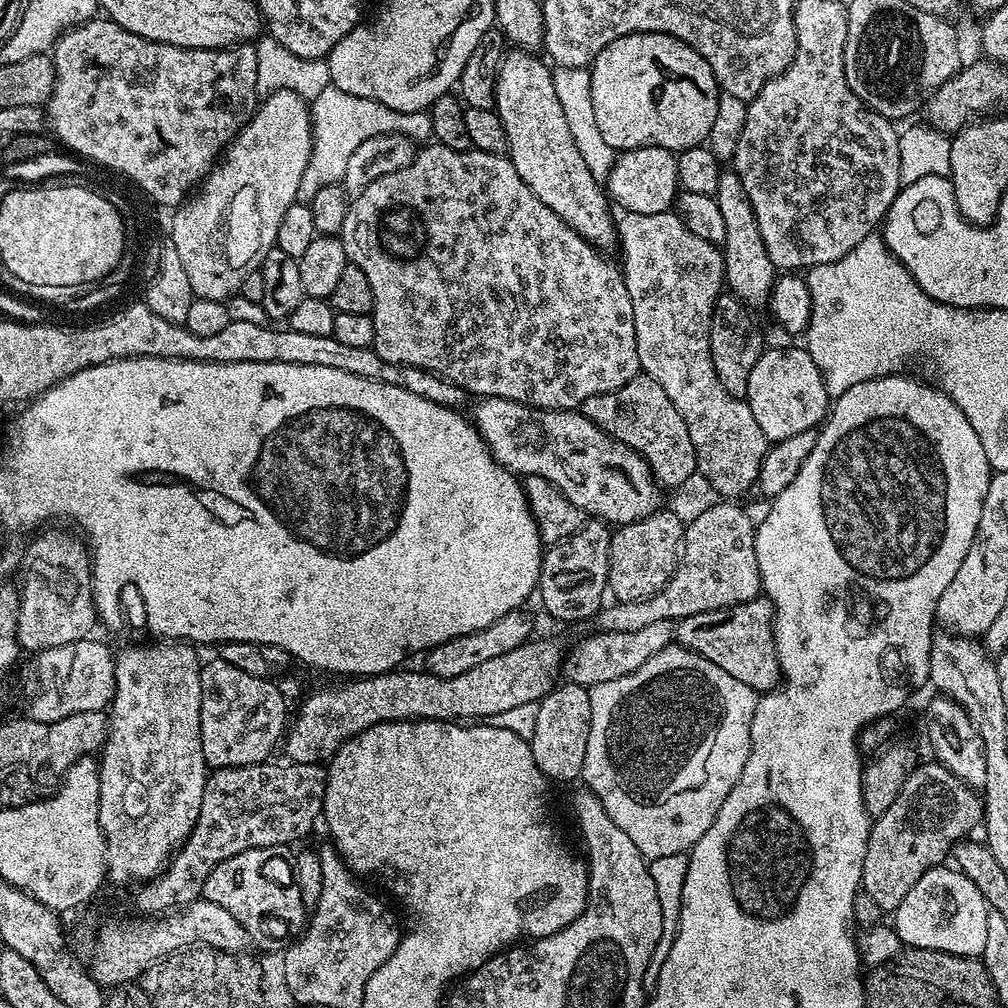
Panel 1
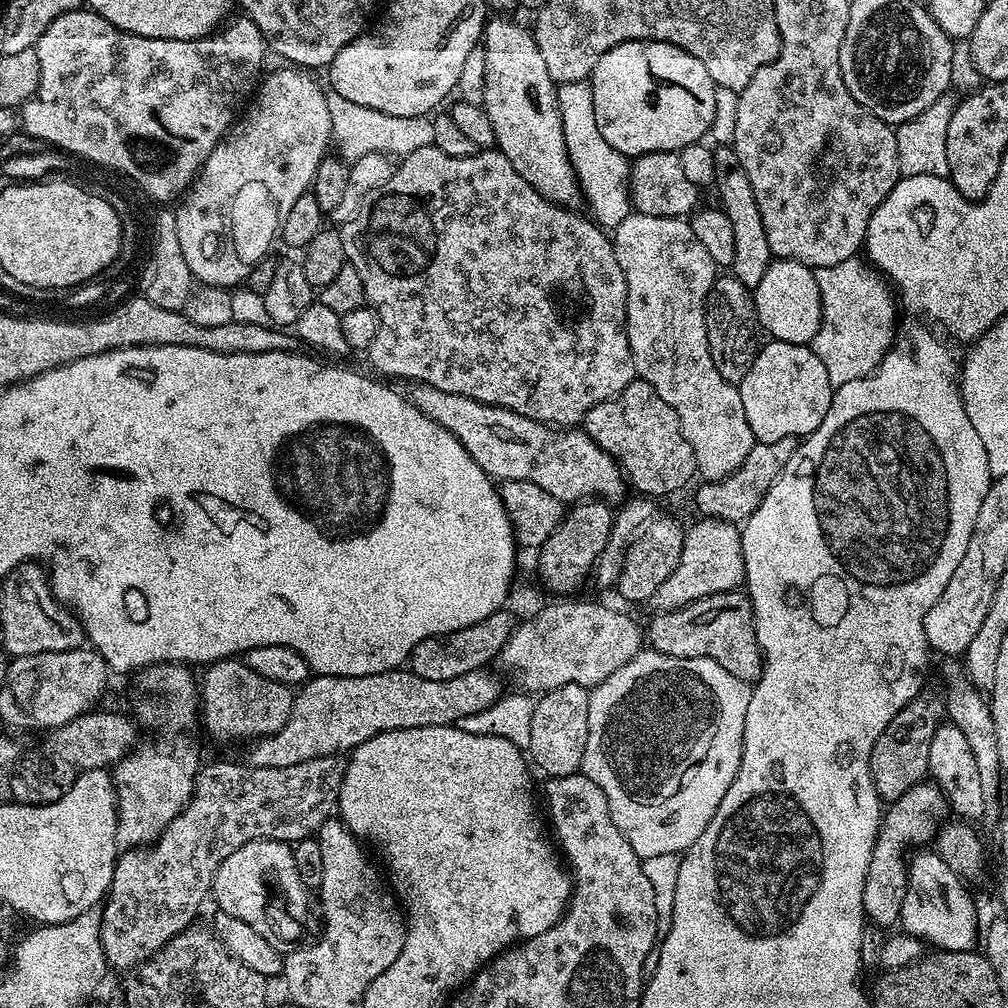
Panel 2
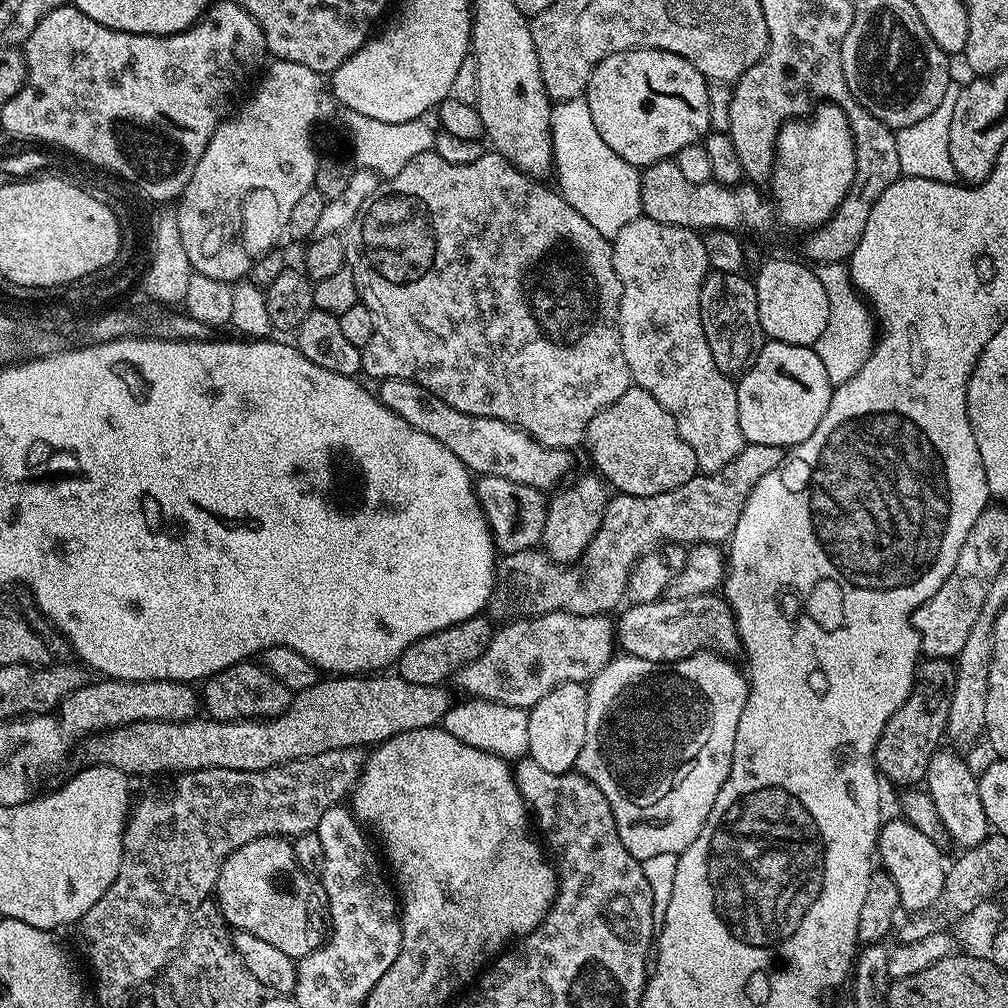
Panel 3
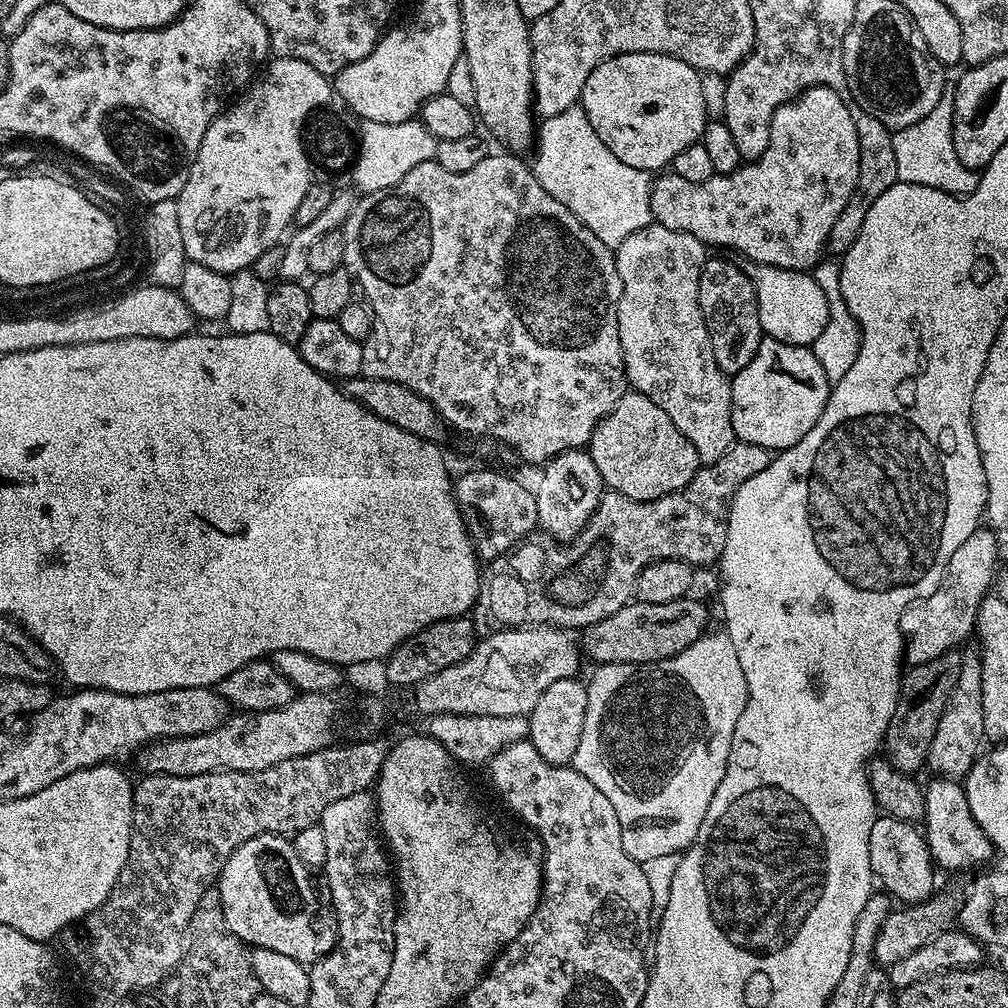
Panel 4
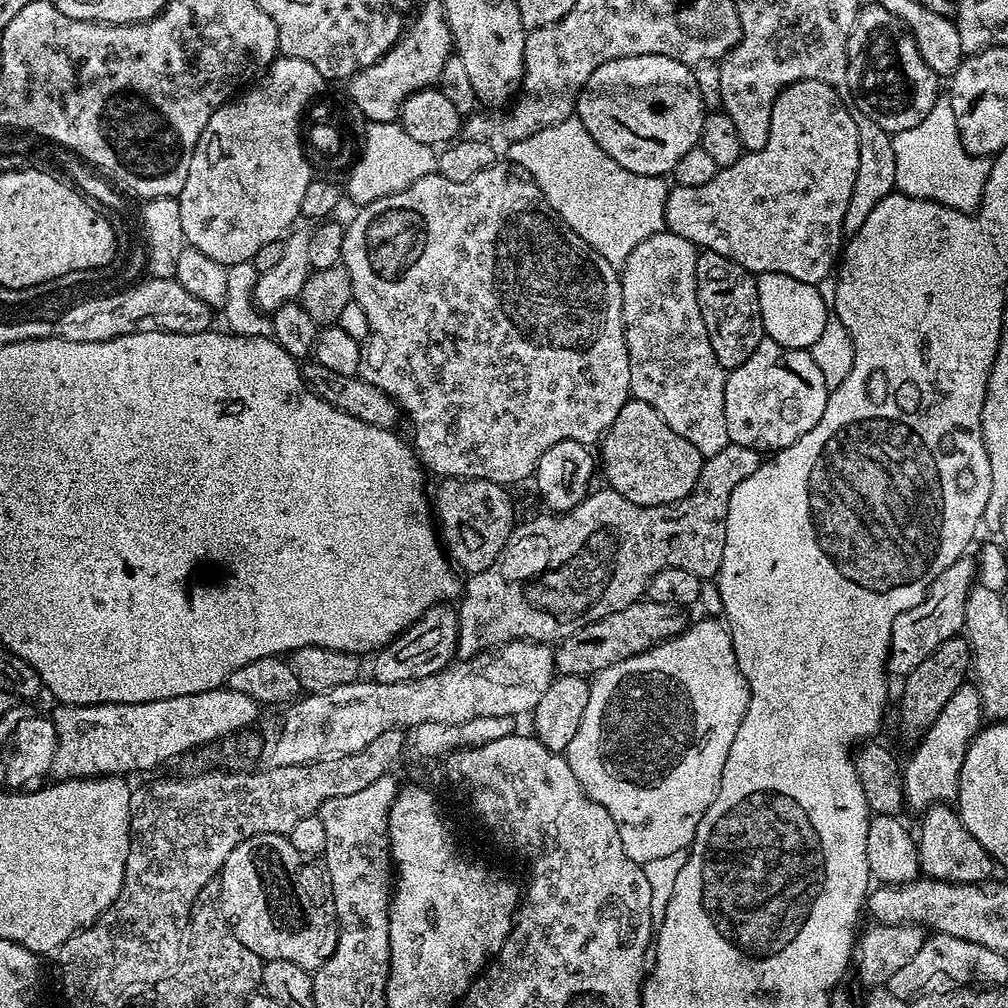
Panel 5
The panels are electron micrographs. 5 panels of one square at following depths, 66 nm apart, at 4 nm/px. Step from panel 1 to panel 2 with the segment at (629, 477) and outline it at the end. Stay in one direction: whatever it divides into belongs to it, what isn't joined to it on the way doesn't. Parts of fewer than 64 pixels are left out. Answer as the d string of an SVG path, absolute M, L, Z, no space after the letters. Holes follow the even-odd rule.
M418 382L409 388L412 389L406 392L408 403L454 434L470 458L474 458L474 462L478 462L478 466L482 466L493 481L529 480L534 482L534 486L542 486L546 494L558 498L565 506L589 498L605 502L625 499L626 477L620 465L579 427L561 430L522 414L514 414L512 410L443 392L429 384Z

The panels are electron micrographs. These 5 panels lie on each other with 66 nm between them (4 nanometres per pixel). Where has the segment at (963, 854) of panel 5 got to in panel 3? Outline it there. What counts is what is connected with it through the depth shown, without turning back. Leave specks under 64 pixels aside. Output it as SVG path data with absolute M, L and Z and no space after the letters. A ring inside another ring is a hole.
M937 749L927 767L925 787L933 800L951 841L961 849L967 850L980 845L990 834L986 812L982 810L979 779L971 768L956 755L953 749ZM951 750L951 751L950 751ZM956 754L956 755L955 755Z

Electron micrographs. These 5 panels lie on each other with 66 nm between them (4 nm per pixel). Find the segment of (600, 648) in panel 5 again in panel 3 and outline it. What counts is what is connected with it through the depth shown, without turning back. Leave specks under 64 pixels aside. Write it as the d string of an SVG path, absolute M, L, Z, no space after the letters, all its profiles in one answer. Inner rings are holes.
M720 594L661 598L649 604L633 603L615 621L619 647L627 655L655 664L673 664L700 652L715 652L725 658L741 655L740 635L732 607Z

